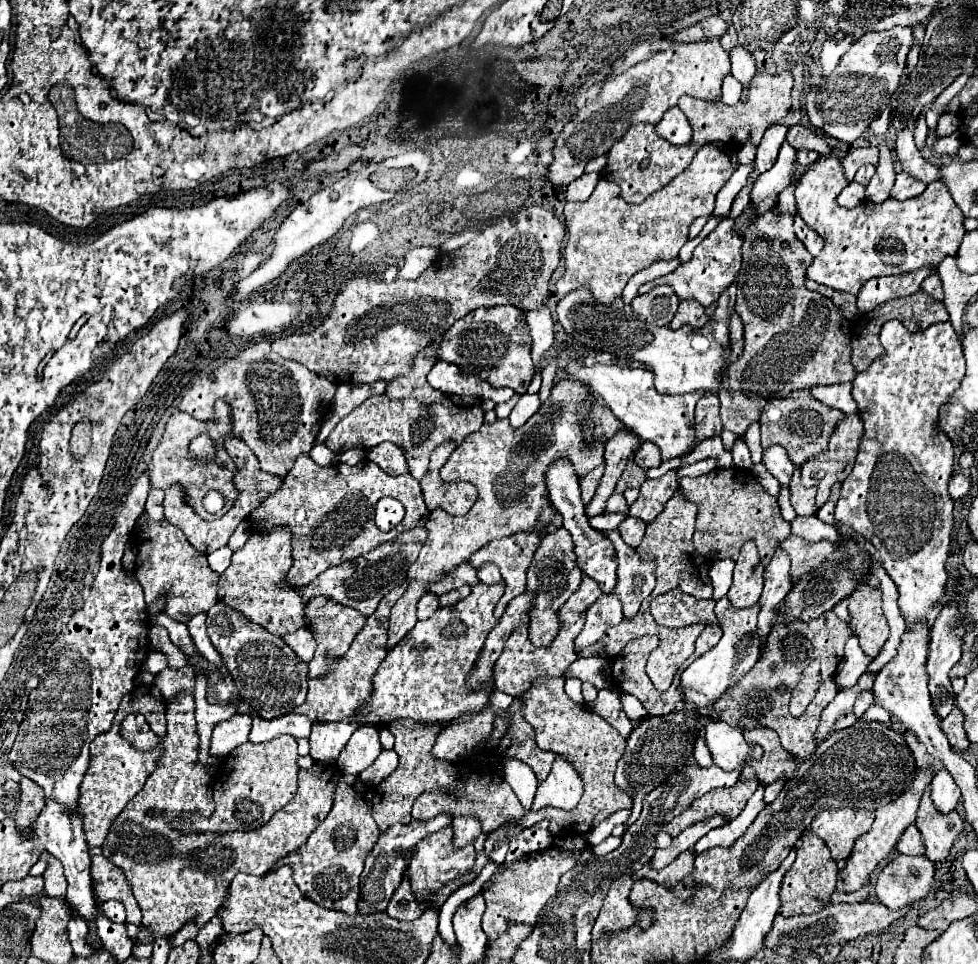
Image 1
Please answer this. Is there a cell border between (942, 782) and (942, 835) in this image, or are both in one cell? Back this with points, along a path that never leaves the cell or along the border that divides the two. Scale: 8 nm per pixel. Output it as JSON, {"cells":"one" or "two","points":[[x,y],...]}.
{"cells":"two","points":[[929,789],[933,806],[939,813],[948,815],[956,810]]}

